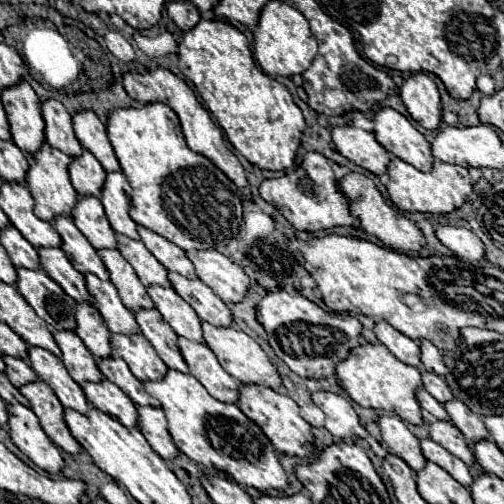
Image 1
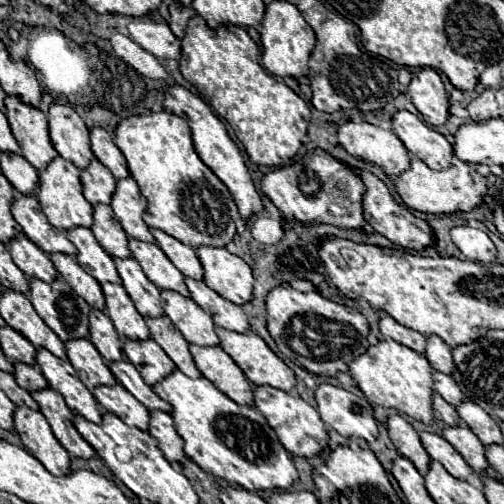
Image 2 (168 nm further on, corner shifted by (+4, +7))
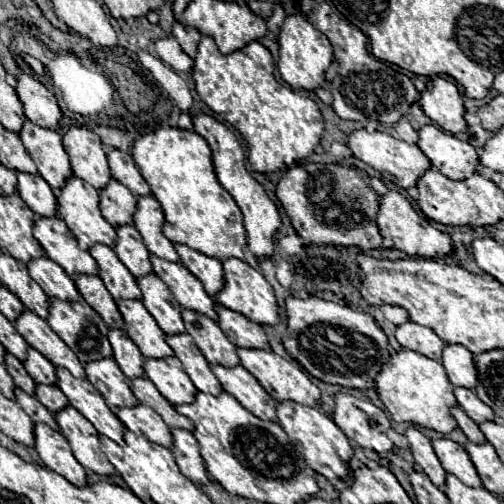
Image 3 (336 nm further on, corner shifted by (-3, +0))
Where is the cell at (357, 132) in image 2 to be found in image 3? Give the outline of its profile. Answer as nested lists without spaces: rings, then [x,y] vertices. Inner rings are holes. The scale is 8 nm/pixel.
[[[366,129],[354,131],[348,137],[348,147],[350,147],[350,151],[352,151],[354,157],[358,157],[360,161],[368,163],[370,167],[374,167],[376,171],[380,171],[382,175],[394,175],[394,177],[398,177],[398,187],[402,187],[402,189],[414,187],[416,181],[418,181],[418,177],[422,177],[430,169],[428,157],[416,145],[410,145],[406,141],[400,141],[400,139],[394,139],[388,133],[380,133],[380,131],[368,133]]]

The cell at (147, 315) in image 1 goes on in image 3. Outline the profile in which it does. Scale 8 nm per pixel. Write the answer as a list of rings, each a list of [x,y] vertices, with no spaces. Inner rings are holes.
[[[188,333],[166,335],[166,343],[172,347],[174,355],[180,359],[180,363],[184,365],[184,371],[188,373],[188,377],[192,379],[198,391],[212,393],[212,395],[222,393],[222,387],[214,377],[214,373],[210,371],[206,357],[202,355],[202,351],[196,347],[194,339]]]

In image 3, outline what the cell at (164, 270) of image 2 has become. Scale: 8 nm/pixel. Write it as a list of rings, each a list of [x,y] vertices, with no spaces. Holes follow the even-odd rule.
[[[150,255],[150,263],[152,263],[154,273],[168,285],[174,299],[182,307],[208,315],[210,319],[216,319],[214,299],[210,299],[210,295],[204,291],[202,283],[182,263],[172,263],[172,261],[160,259],[156,255]]]

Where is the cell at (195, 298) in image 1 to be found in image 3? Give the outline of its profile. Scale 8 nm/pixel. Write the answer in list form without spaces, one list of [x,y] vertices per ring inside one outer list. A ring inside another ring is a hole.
[[[216,305],[216,313],[218,313],[220,329],[236,347],[250,347],[250,349],[270,347],[264,329],[258,323],[246,319],[242,313],[236,313],[224,305]]]

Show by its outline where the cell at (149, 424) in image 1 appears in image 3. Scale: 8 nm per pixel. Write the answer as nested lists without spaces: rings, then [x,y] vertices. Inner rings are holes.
[[[172,429],[172,439],[174,441],[172,441],[170,451],[174,453],[174,459],[176,459],[176,465],[180,467],[180,473],[196,485],[210,483],[210,477],[206,473],[206,467],[200,457],[200,449],[198,449],[194,435],[186,429]]]

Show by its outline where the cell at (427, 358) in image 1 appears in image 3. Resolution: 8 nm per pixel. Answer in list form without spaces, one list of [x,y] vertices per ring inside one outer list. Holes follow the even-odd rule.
[[[446,345],[442,351],[442,365],[452,385],[468,389],[476,385],[474,357],[464,345]]]

